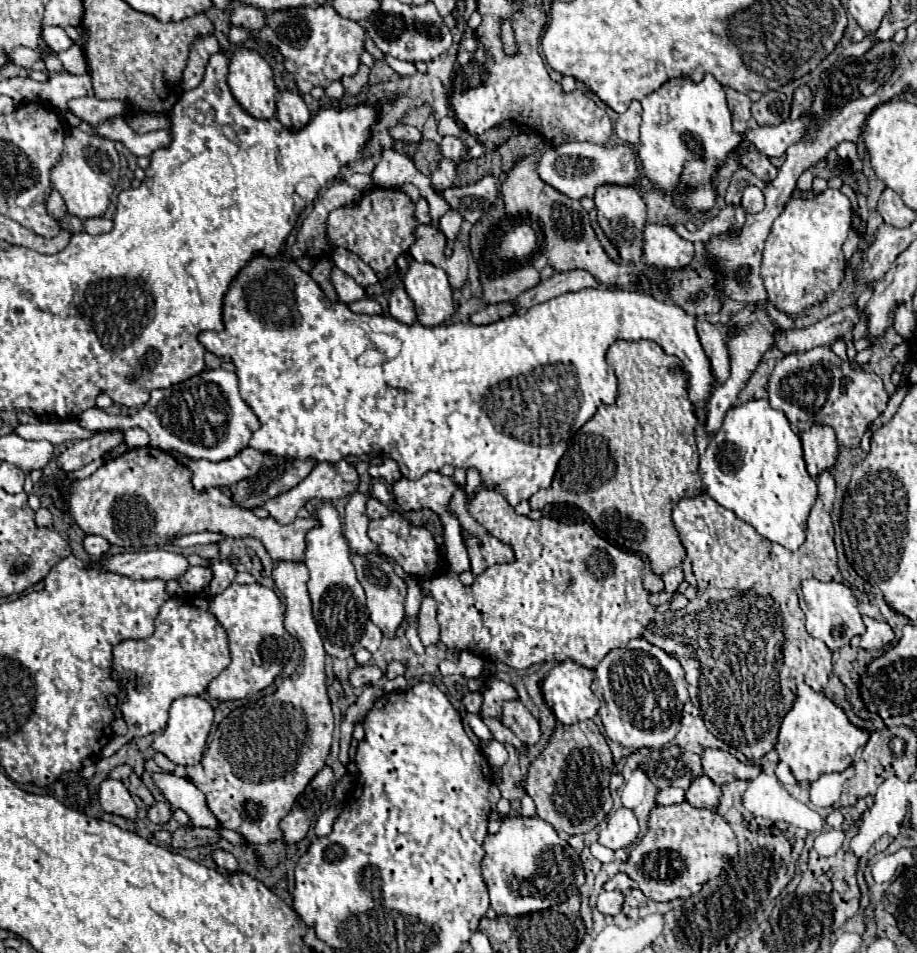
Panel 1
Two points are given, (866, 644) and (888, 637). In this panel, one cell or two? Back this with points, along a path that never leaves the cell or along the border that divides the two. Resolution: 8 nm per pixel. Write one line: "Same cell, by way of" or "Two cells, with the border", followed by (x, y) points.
Same cell, by way of (872, 632)

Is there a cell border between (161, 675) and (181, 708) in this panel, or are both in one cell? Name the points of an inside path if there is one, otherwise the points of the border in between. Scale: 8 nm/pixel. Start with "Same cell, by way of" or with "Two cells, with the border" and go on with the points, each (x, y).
Two cells, with the border (156, 735), (159, 735), (166, 728), (168, 722), (169, 708), (177, 698), (184, 698), (185, 696), (200, 696)

